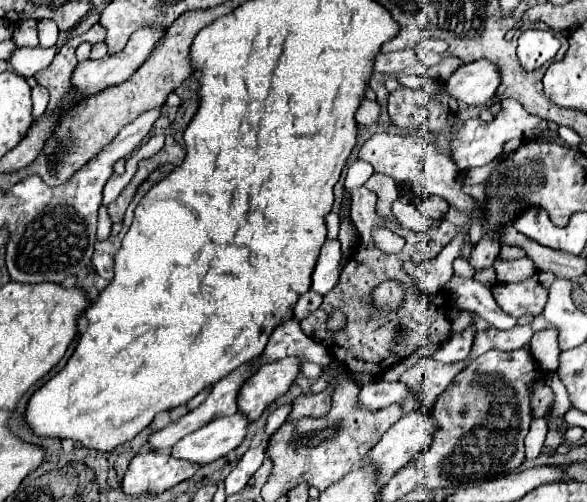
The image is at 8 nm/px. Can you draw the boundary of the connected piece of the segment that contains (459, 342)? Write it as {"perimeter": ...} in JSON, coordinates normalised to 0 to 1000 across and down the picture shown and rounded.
{"perimeter":[[[796,653],[796,657],[782,661],[782,665],[775,665],[775,669],[755,689],[755,697],[748,697],[738,713],[744,713],[748,721],[779,721],[779,717],[796,713],[806,669],[809,669],[809,653]]]}

